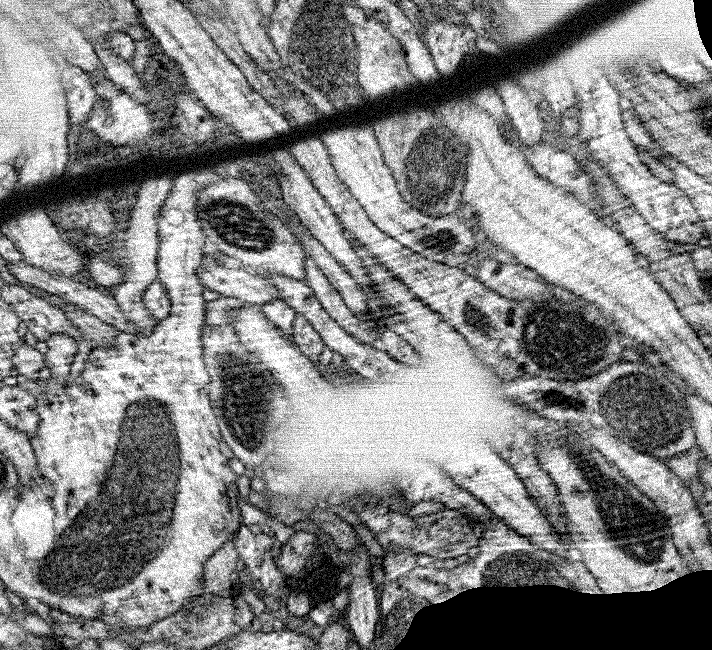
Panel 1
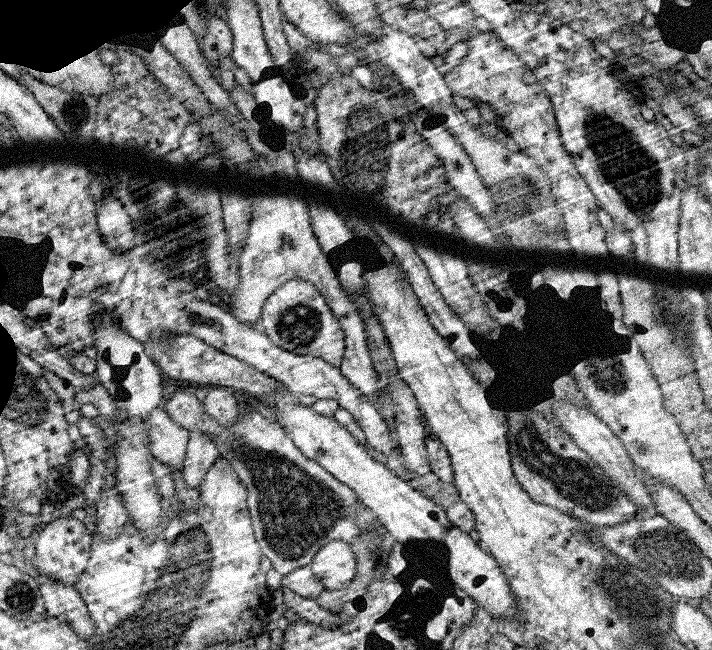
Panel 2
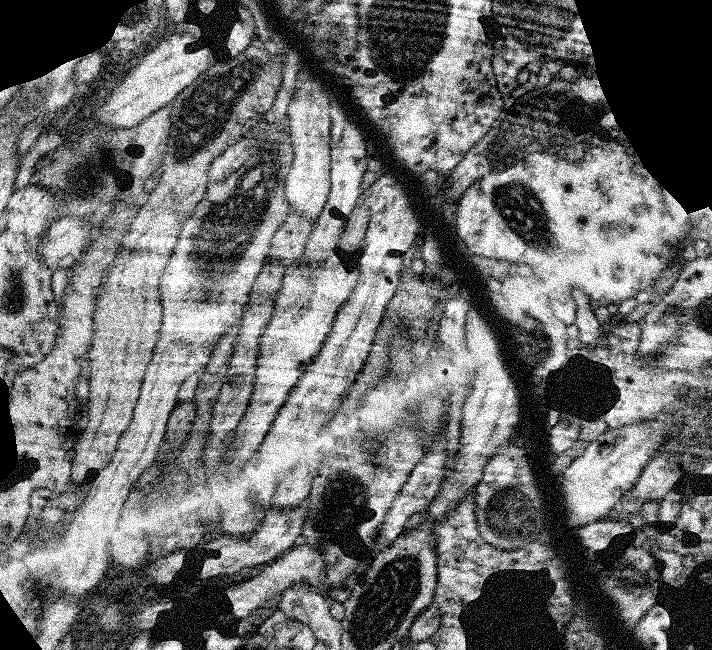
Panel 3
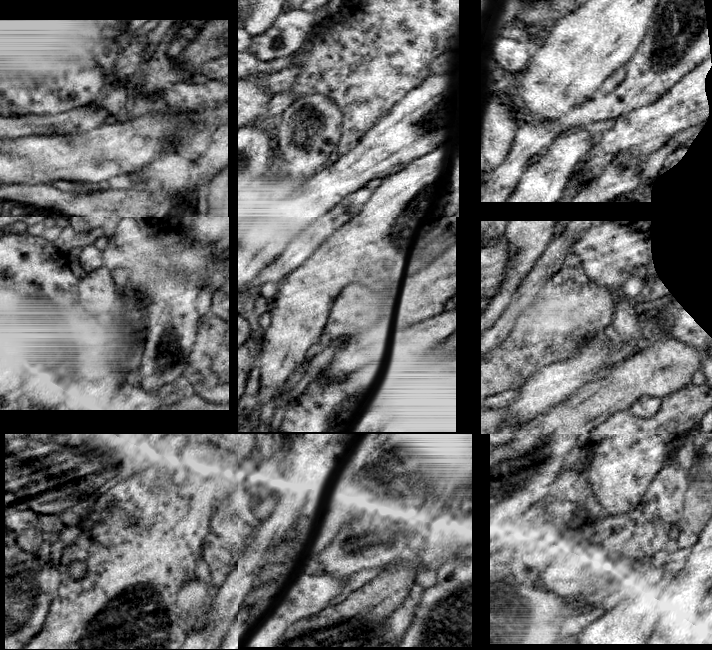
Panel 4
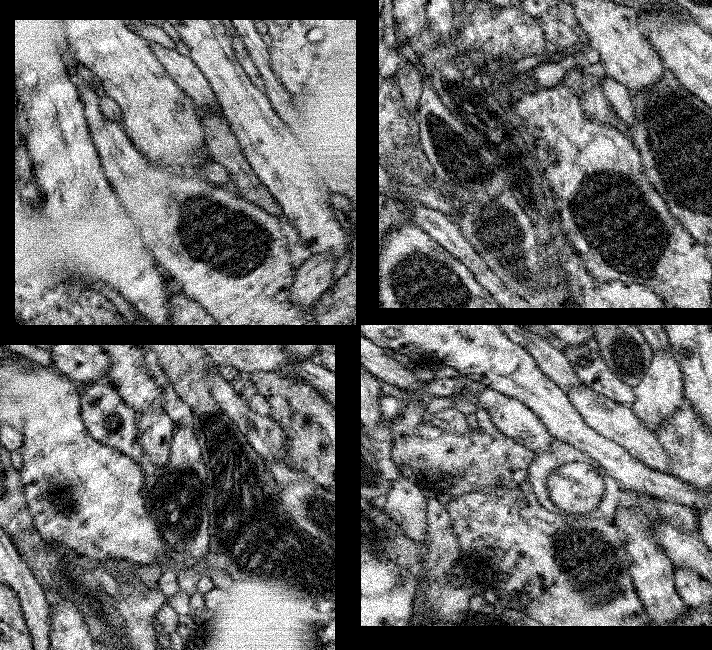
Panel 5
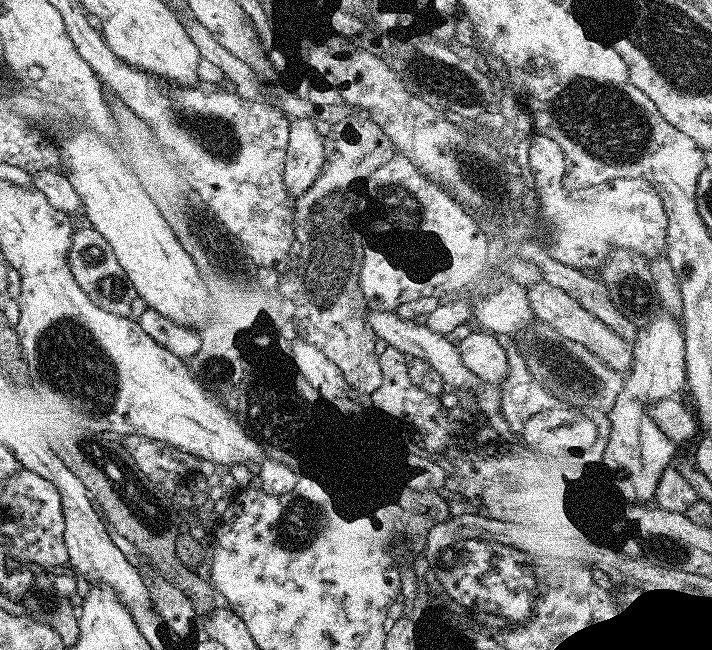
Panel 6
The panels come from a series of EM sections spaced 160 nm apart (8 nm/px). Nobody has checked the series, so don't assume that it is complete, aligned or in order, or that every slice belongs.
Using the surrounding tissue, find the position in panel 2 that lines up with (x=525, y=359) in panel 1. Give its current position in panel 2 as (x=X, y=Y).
(x=561, y=494)

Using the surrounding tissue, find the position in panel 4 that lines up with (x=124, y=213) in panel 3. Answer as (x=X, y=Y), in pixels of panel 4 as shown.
(x=454, y=576)

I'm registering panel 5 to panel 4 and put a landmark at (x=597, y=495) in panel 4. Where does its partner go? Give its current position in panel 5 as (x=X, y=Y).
(x=523, y=65)

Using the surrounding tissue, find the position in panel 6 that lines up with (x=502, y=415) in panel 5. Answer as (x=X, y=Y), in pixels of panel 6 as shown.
(x=475, y=358)

